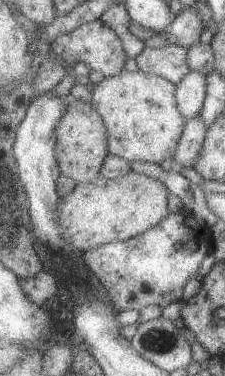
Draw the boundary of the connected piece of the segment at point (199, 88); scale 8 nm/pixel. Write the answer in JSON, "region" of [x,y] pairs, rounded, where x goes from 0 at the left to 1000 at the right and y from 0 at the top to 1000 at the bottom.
{"region":[[[849,184],[831,205],[796,223],[787,258],[809,298],[849,322],[902,298],[924,250],[929,199],[884,186]]]}

